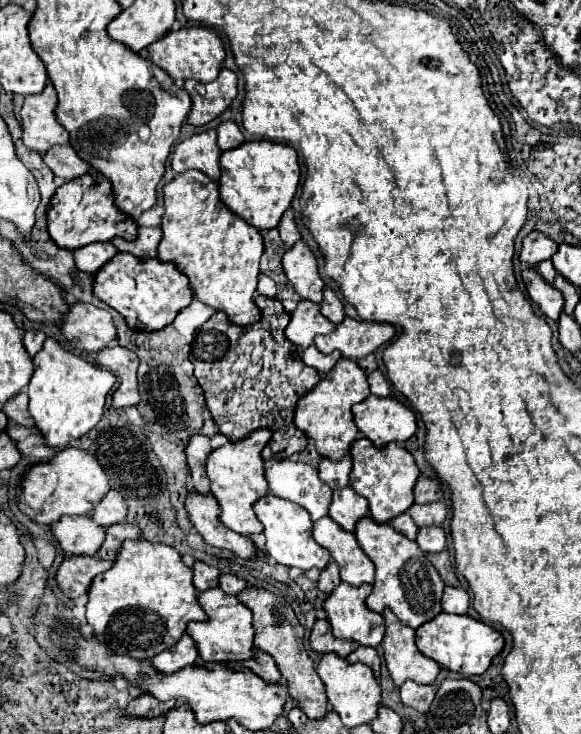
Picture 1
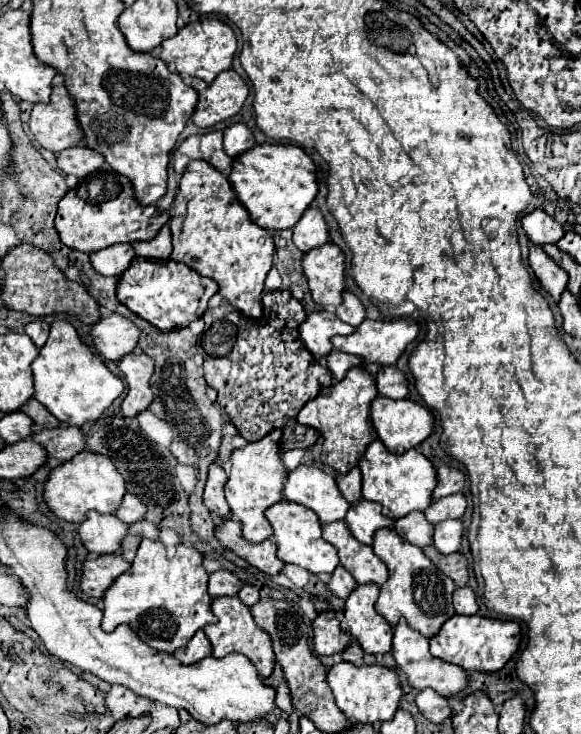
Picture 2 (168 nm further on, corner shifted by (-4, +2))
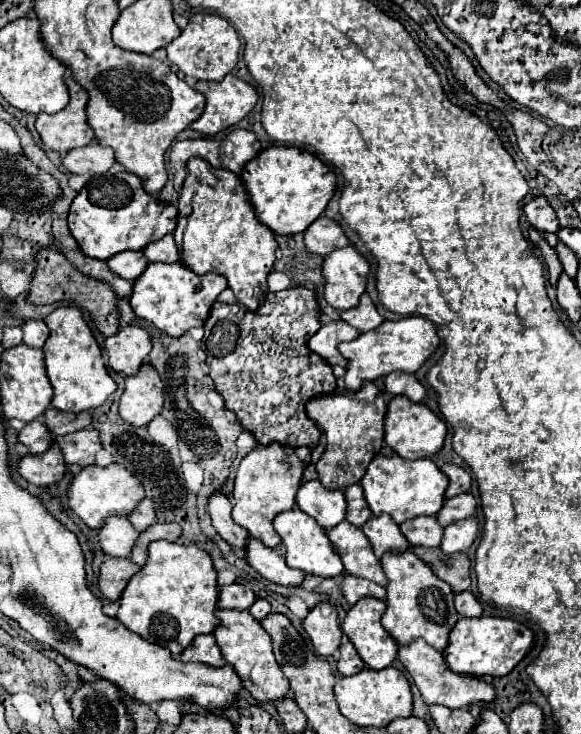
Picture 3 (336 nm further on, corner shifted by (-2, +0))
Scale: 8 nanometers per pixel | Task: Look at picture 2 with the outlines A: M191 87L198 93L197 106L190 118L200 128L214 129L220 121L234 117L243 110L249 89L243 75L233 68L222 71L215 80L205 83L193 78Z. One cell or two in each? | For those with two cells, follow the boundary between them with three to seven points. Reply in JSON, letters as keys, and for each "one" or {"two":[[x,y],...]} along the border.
{"A":"one"}

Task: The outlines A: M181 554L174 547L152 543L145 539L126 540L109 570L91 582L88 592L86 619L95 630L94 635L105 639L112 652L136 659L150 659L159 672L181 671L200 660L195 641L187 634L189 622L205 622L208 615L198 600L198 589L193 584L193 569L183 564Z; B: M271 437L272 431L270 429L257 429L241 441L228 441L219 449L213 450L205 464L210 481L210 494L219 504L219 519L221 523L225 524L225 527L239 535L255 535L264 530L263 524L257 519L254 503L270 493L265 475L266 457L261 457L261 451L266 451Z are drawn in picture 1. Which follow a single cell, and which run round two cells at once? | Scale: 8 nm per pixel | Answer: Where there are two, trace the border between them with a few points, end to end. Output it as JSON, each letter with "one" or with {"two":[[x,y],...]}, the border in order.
{"A":{"two":[[186,632],[173,646],[165,648],[152,660]]},"B":"one"}

